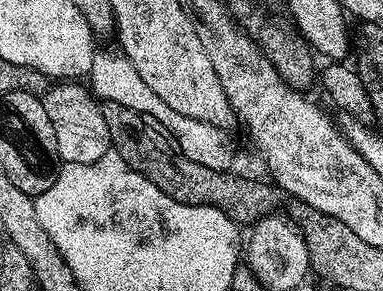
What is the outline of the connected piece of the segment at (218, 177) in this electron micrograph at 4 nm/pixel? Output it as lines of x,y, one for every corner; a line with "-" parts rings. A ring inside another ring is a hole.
105,100
100,110
102,119
106,119
106,127
110,131
111,148
130,168
147,174
159,185
163,193
170,194
177,201
194,198
195,204
212,205
215,209
227,213
240,227
251,227
264,217
273,216
279,210
276,208
280,205
281,194
275,184
267,180
251,181
248,177
227,177
229,175
227,172
203,166
196,160
180,161
179,155
172,153
170,146
164,145
160,149
159,135
148,134
149,118
136,108

